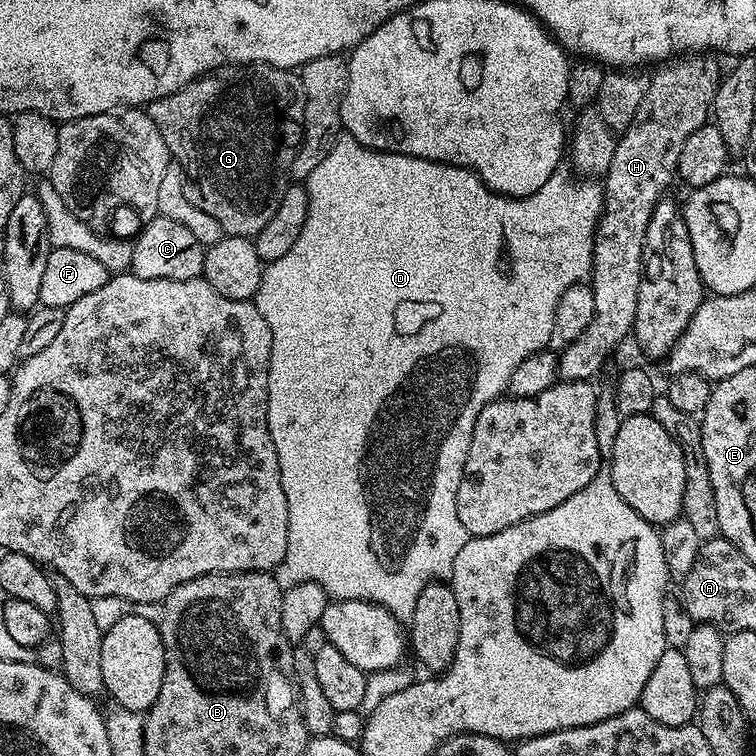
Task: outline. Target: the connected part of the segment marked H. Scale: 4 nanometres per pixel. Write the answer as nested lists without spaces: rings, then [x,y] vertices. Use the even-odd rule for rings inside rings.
[[[688,54],[688,55],[685,55],[683,57],[683,60],[685,59],[684,64],[669,63],[667,66],[664,66],[664,67],[669,66],[669,68],[664,68],[664,69],[661,70],[661,72],[656,72],[656,73],[653,74],[653,76],[650,76],[650,79],[648,80],[648,88],[647,88],[646,91],[644,91],[644,97],[642,98],[642,102],[638,106],[638,114],[636,115],[636,120],[632,123],[632,125],[630,125],[630,127],[627,128],[626,131],[624,131],[624,133],[622,133],[622,135],[619,137],[619,139],[617,139],[616,149],[614,150],[614,158],[610,162],[610,166],[608,167],[607,173],[603,177],[603,180],[602,180],[602,187],[604,189],[604,210],[600,214],[600,223],[597,224],[597,226],[596,226],[596,234],[595,234],[595,237],[592,241],[592,275],[590,277],[590,287],[592,289],[592,293],[594,294],[594,318],[592,318],[590,320],[590,326],[586,326],[586,330],[582,330],[582,334],[578,334],[578,338],[574,338],[573,340],[567,341],[567,344],[566,344],[565,348],[568,348],[568,349],[566,349],[564,353],[562,351],[559,353],[559,356],[558,356],[558,376],[559,376],[560,380],[587,380],[587,381],[591,381],[593,379],[592,375],[594,375],[595,372],[598,371],[599,368],[602,367],[603,364],[607,362],[608,355],[610,355],[611,352],[614,351],[615,348],[618,347],[619,344],[622,343],[623,340],[627,338],[627,336],[628,336],[628,339],[629,339],[629,337],[631,337],[633,335],[634,329],[636,327],[636,315],[638,314],[638,290],[640,289],[640,276],[641,276],[641,274],[644,273],[644,243],[646,242],[646,230],[650,226],[650,218],[654,214],[654,210],[658,206],[658,202],[662,199],[665,199],[665,196],[666,196],[667,192],[664,192],[664,191],[666,191],[667,188],[671,186],[672,176],[673,176],[673,180],[674,180],[674,177],[677,175],[676,167],[678,166],[678,154],[682,154],[682,146],[686,146],[686,138],[690,138],[690,134],[694,134],[694,130],[698,130],[700,127],[702,127],[702,125],[704,125],[706,123],[709,123],[710,113],[711,113],[711,110],[712,110],[712,99],[714,99],[714,97],[716,97],[716,85],[719,84],[721,79],[722,79],[722,68],[721,68],[721,72],[720,72],[719,66],[716,65],[715,62],[711,60],[711,58],[713,59],[713,57],[711,55],[708,55],[708,54]]]

